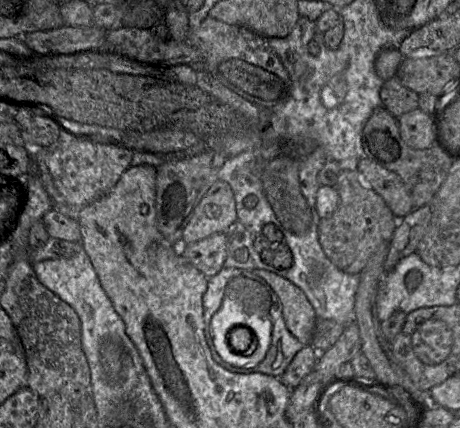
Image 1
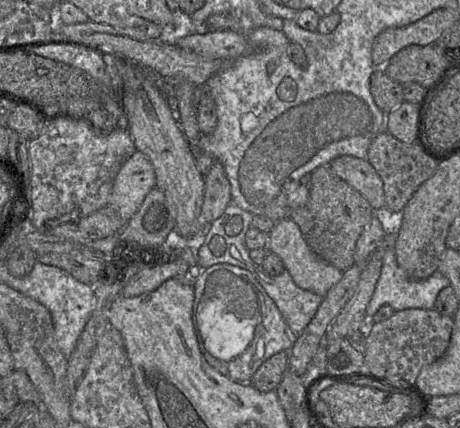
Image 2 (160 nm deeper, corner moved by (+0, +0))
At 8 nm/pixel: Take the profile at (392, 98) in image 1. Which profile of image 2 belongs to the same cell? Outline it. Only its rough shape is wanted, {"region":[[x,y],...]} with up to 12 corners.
{"region":[[382,68],[370,76],[376,105],[389,113],[403,101],[402,85]]}

